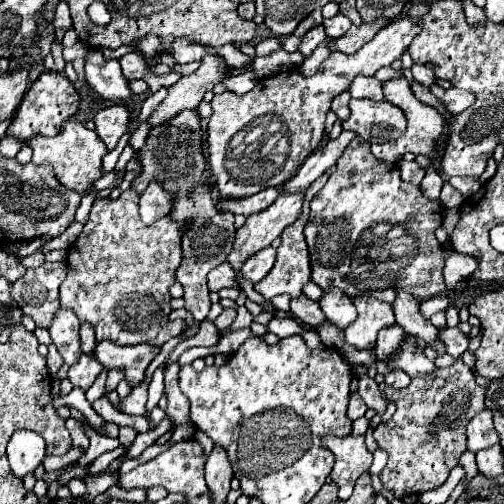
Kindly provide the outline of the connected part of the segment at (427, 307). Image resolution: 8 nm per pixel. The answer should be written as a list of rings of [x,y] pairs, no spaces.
[[[437,296],[424,300],[420,305],[420,312],[425,317],[430,317],[440,311],[446,310],[449,305],[449,296]]]

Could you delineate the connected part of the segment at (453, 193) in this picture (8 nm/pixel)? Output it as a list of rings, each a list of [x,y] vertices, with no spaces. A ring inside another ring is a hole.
[[[444,184],[442,194],[440,194],[440,204],[442,208],[458,208],[464,202],[462,194],[458,190],[454,190],[450,184]]]

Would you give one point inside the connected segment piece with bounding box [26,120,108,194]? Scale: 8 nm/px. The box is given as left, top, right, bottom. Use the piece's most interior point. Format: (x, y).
(64, 151)

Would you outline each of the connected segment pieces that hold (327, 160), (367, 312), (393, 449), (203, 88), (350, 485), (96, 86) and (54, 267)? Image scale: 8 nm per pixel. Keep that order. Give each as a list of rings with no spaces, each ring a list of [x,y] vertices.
[[[342,132],[340,138],[336,140],[328,140],[324,144],[324,148],[320,152],[312,152],[306,162],[302,164],[302,168],[298,170],[296,176],[292,176],[280,192],[284,194],[296,194],[296,192],[304,192],[316,178],[320,178],[330,166],[336,164],[336,160],[340,158],[340,154],[344,152],[344,146],[348,146],[348,142],[354,138],[352,132]]]
[[[368,296],[354,298],[354,306],[358,310],[358,318],[346,328],[346,342],[360,350],[372,348],[380,328],[394,324],[392,306]]]
[[[462,358],[446,368],[416,376],[402,394],[386,388],[384,394],[396,402],[396,412],[374,430],[374,440],[388,452],[388,462],[380,472],[382,486],[392,490],[396,498],[442,486],[466,450],[466,424],[484,408],[484,392]]]
[[[218,56],[204,58],[202,66],[196,72],[182,76],[174,86],[168,88],[168,96],[156,106],[156,110],[148,118],[150,130],[168,122],[168,118],[172,120],[182,110],[194,110],[202,102],[202,96],[224,80],[226,70],[226,62],[222,62]]]
[[[324,436],[322,446],[330,450],[336,458],[330,478],[338,484],[338,498],[348,500],[352,496],[356,480],[364,472],[368,472],[372,464],[372,454],[364,444],[364,436]]]
[[[88,48],[84,60],[86,82],[102,100],[126,102],[134,96],[128,88],[128,80],[120,70],[118,60],[106,60],[96,48]]]
[[[44,262],[40,268],[26,270],[12,284],[12,300],[36,326],[48,328],[52,324],[52,314],[60,308],[58,286],[66,278],[66,272],[66,262]]]

